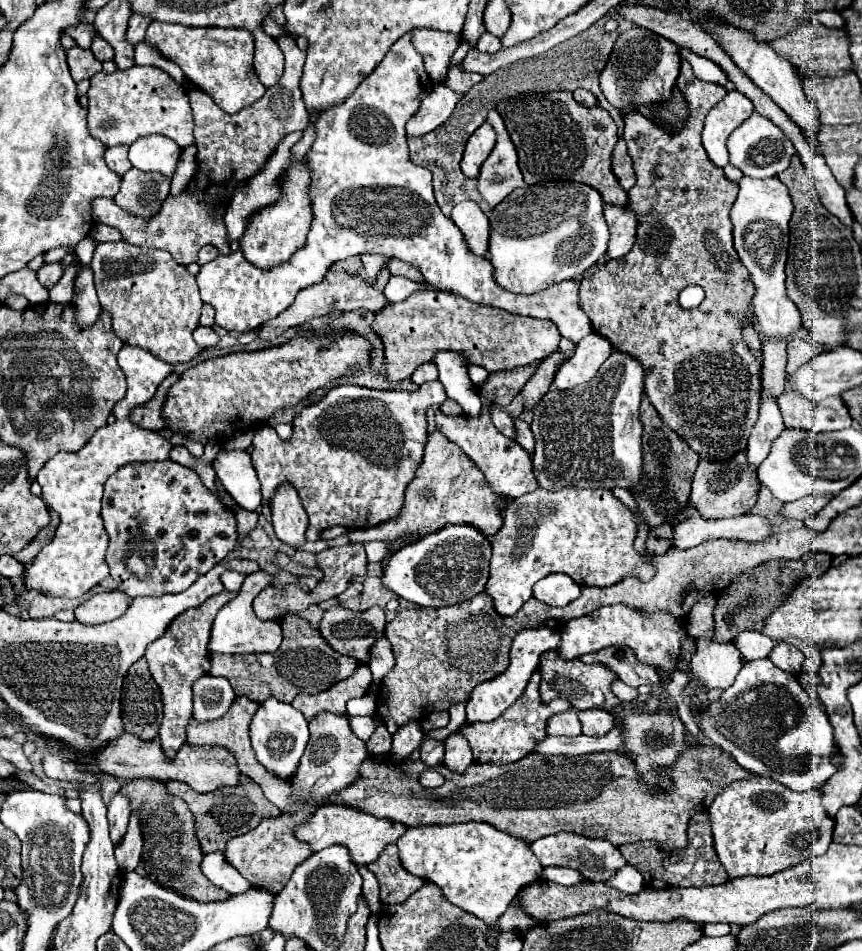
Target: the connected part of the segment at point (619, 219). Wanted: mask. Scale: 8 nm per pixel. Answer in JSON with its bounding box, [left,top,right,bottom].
[605,206,637,258]

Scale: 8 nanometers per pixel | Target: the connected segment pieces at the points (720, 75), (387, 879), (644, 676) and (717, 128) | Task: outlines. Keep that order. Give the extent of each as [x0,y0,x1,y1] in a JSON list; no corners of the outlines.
[[681,48,729,86],[369,844,423,904],[579,646,659,686],[703,92,753,168]]

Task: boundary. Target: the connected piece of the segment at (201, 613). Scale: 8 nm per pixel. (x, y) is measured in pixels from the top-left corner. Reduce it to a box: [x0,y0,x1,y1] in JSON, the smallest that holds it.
[145,592,237,758]

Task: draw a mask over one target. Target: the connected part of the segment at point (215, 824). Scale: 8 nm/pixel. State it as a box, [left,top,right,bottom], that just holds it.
[165,774,281,854]

